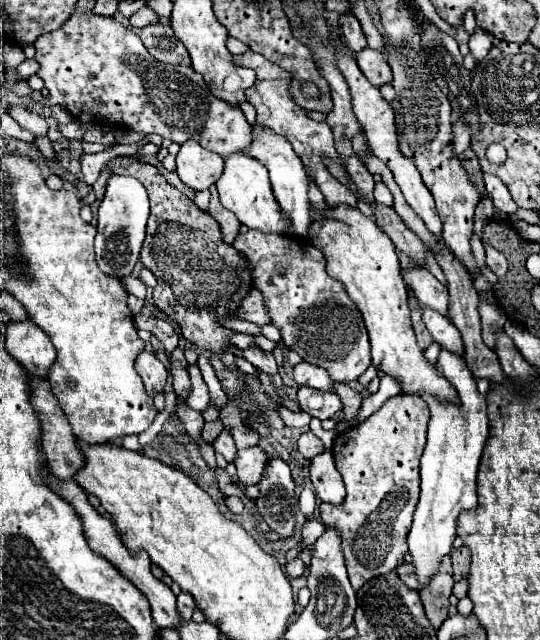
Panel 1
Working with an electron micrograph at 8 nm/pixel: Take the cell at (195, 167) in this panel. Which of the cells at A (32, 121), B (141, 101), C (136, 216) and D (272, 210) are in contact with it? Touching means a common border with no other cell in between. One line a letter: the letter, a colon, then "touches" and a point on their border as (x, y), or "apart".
A: apart
B: touches (204, 147)
C: apart
D: touches (221, 171)

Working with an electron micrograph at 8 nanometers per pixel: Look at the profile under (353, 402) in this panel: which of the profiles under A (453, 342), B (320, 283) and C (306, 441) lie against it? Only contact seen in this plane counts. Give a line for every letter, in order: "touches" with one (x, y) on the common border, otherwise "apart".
A: apart
B: touches (342, 382)
C: apart

